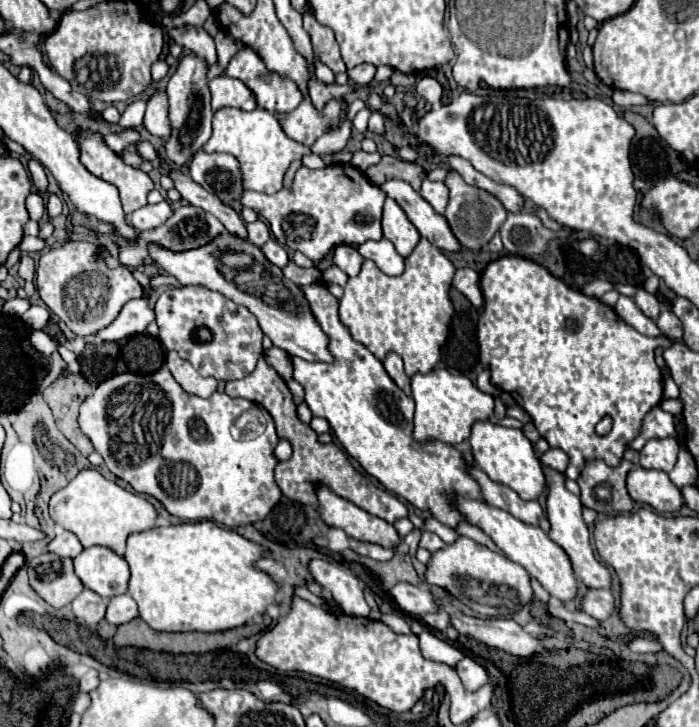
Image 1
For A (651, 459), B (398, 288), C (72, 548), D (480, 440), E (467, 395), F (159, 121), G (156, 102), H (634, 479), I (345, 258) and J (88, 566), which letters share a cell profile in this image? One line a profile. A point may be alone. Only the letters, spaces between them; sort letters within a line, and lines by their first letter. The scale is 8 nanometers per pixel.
A
B
C
D
E
F G
H
I
J

